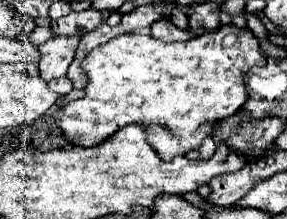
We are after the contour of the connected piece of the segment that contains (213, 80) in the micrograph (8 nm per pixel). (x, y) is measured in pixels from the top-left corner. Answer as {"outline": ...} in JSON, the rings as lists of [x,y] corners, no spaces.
{"outline":[[[220,26],[218,32],[192,36],[186,42],[172,44],[164,44],[152,36],[118,36],[92,50],[82,60],[80,68],[88,78],[84,98],[64,104],[54,114],[56,126],[74,146],[94,146],[128,124],[142,124],[146,128],[148,144],[164,162],[170,162],[176,156],[196,150],[206,136],[212,136],[218,120],[224,120],[242,108],[242,104],[248,100],[244,78],[252,66],[264,64],[266,56],[260,52],[258,38],[250,30],[240,30],[236,26]]]}

